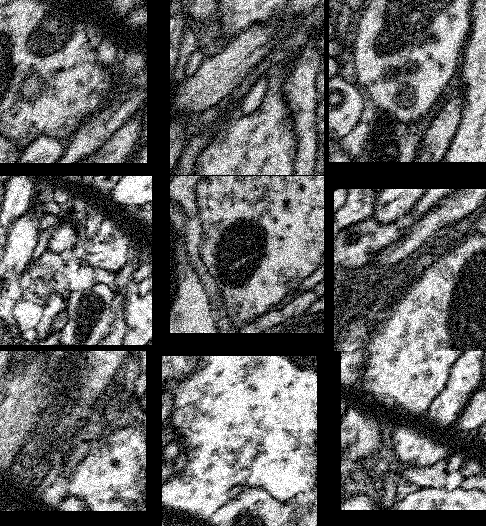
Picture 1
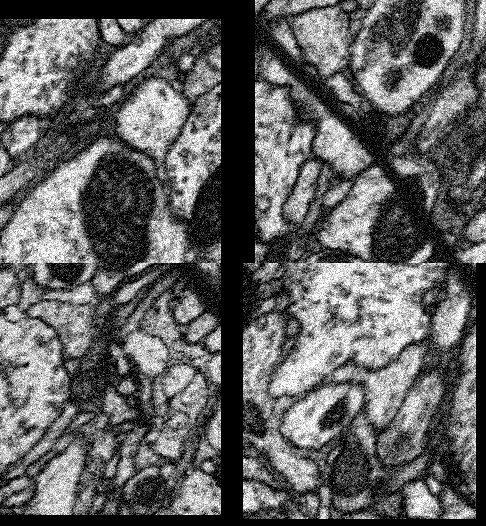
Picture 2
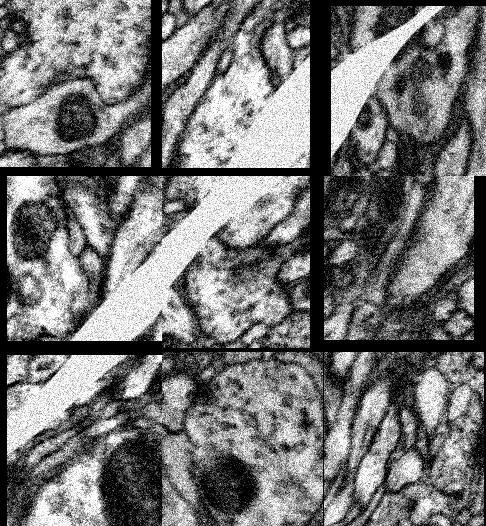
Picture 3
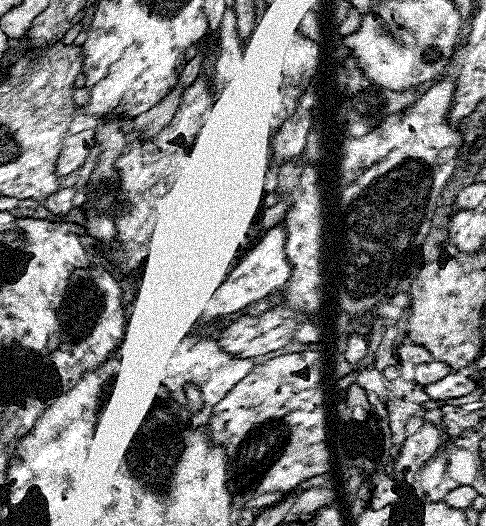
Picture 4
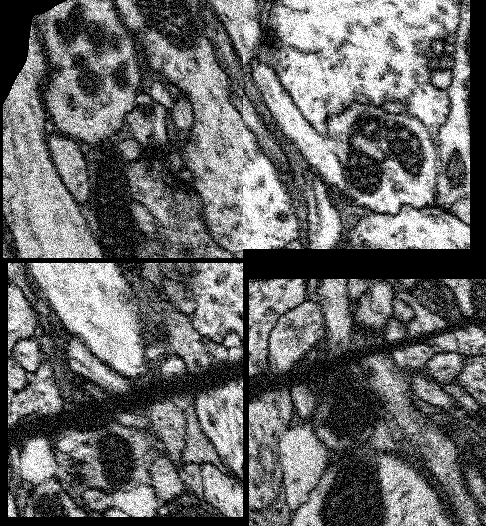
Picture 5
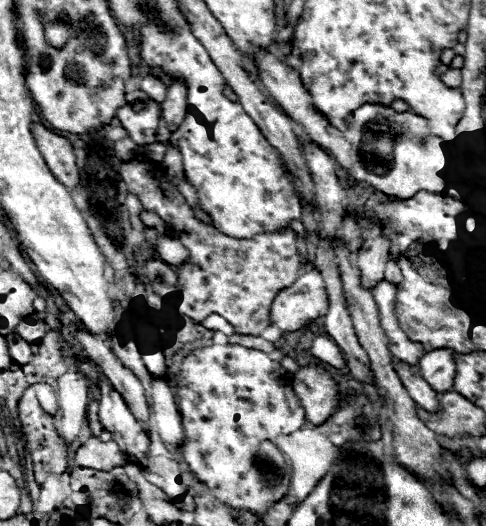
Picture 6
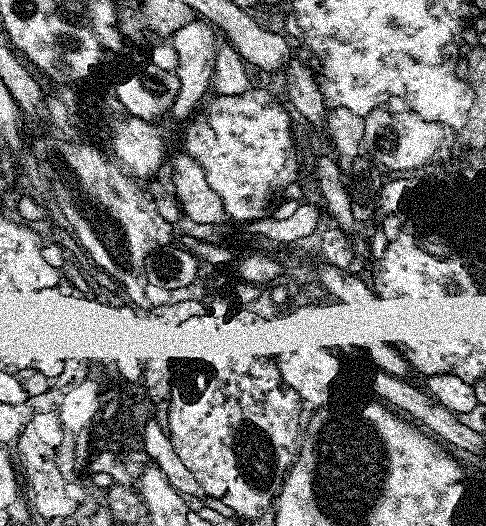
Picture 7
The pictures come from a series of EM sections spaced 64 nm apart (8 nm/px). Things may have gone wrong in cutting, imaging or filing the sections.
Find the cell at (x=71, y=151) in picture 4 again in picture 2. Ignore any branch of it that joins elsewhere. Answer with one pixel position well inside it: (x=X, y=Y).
(x=313, y=421)

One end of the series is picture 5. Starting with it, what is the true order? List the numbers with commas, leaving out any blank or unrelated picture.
5, 6, 3, 1, 7, 2, 4

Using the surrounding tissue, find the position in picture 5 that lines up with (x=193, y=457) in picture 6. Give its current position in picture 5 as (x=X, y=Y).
(x=201, y=415)

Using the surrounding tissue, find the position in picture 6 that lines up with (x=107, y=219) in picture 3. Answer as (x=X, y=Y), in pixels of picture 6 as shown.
(x=366, y=246)

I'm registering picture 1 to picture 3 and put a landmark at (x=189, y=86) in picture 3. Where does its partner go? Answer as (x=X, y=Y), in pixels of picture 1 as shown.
(x=214, y=125)

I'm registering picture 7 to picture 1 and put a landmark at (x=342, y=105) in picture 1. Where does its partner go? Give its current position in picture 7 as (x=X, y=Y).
(x=136, y=89)

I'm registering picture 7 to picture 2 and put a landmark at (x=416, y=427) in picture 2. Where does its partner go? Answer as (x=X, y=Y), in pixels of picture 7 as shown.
(x=318, y=160)

